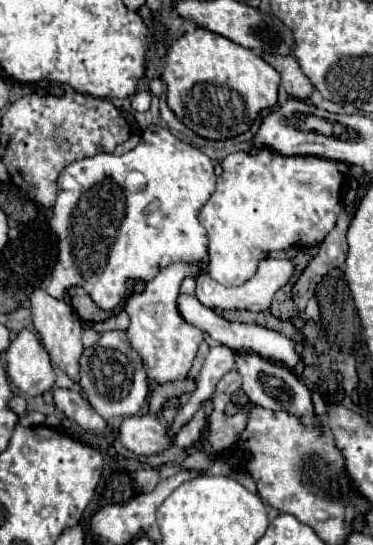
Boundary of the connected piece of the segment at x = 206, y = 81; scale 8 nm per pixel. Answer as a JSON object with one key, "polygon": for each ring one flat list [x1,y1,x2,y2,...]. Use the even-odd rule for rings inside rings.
{"polygon":[[202,27,172,43,160,77,168,87,170,109,186,127,206,139,226,139,248,131,262,109,276,105,280,85,278,71,256,51]]}

